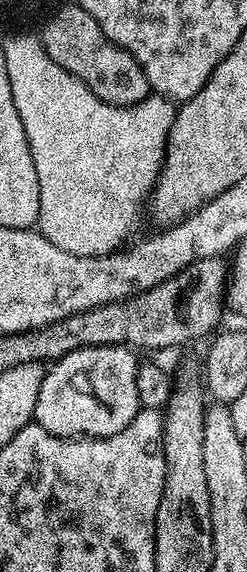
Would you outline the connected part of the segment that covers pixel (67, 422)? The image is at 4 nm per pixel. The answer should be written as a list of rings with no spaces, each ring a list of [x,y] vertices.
[[[124,344],[122,346],[80,346],[71,350],[64,358],[50,363],[46,367],[41,388],[37,392],[34,422],[45,432],[62,438],[108,438],[121,428],[125,428],[137,416],[141,408],[137,372],[141,365],[135,359],[136,351]]]

